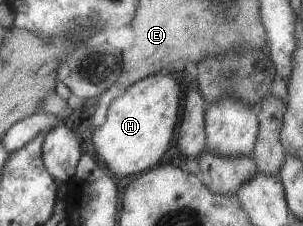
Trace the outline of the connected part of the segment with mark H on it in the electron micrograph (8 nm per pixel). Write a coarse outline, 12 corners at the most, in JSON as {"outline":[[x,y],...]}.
{"outline":[[171,73],[129,84],[90,140],[117,179],[152,168],[180,107]]}

